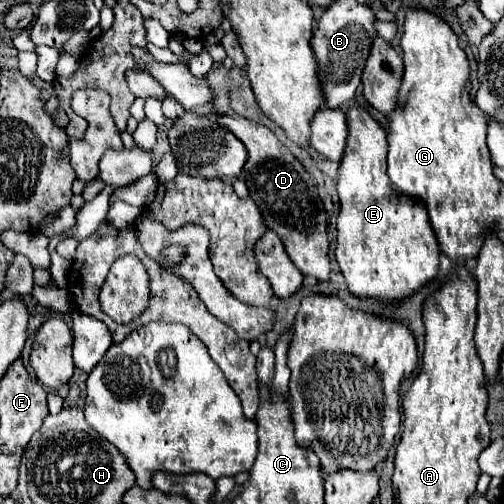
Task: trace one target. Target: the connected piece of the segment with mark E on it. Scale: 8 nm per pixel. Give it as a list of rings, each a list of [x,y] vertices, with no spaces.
[[[352,103],[346,109],[348,123],[348,139],[344,157],[338,169],[336,191],[340,197],[340,213],[338,213],[338,239],[336,239],[336,261],[340,265],[342,275],[346,277],[348,289],[358,297],[376,297],[382,301],[404,299],[424,283],[434,279],[438,271],[438,239],[428,221],[428,211],[420,199],[412,199],[412,195],[400,195],[394,187],[390,187],[390,179],[386,175],[386,131],[360,103]]]

